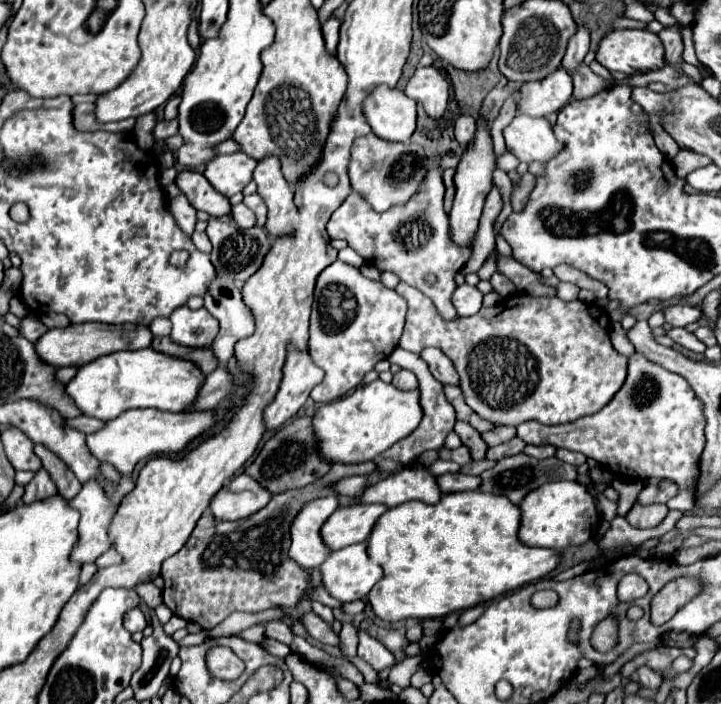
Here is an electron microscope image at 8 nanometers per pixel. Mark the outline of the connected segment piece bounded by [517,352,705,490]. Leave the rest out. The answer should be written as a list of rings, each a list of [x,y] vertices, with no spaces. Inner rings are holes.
[[[635,352],[629,356],[623,388],[603,410],[559,426],[527,420],[517,426],[517,436],[527,444],[551,444],[583,452],[609,472],[619,472],[625,478],[669,478],[685,490],[699,476],[699,460],[705,446],[703,428],[703,402],[693,394],[687,380]]]

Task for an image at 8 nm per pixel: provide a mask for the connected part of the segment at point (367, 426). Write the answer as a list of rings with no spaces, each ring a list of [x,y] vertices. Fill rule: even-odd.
[[[375,380],[367,386],[359,386],[353,394],[333,400],[329,404],[323,404],[315,416],[313,416],[313,430],[319,436],[319,450],[321,456],[329,462],[365,462],[365,460],[375,460],[381,452],[391,448],[395,442],[401,438],[409,436],[421,422],[423,418],[423,408],[419,404],[419,390],[399,390],[393,384],[385,384],[383,380]]]

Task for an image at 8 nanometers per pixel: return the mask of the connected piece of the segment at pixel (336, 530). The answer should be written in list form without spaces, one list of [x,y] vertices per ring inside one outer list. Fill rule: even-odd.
[[[355,504],[347,508],[337,508],[321,528],[323,542],[331,550],[341,550],[345,546],[365,542],[379,520],[387,512],[383,504]]]

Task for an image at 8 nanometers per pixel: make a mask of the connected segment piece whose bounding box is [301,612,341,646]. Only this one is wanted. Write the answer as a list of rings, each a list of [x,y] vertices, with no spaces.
[[[307,612],[307,614],[301,616],[301,622],[303,622],[303,626],[307,628],[309,636],[313,636],[317,642],[329,644],[329,646],[339,646],[339,644],[341,644],[339,636],[331,630],[331,626],[329,626],[325,620],[321,620],[317,614]]]

